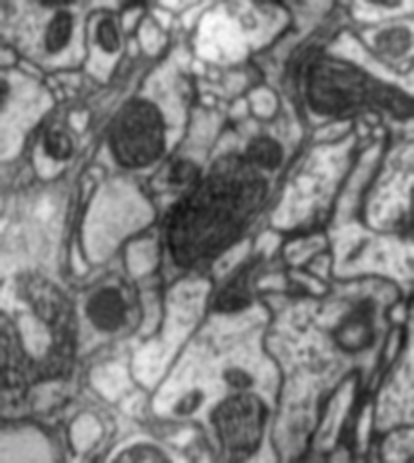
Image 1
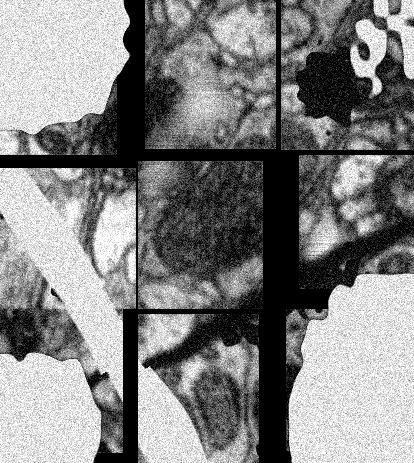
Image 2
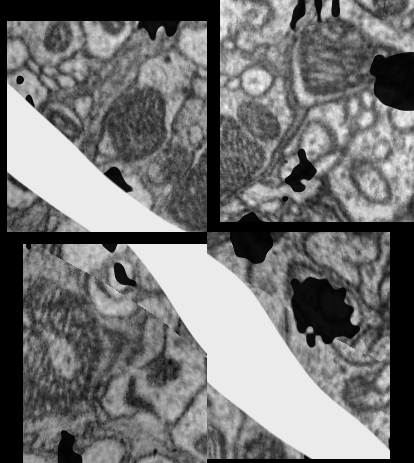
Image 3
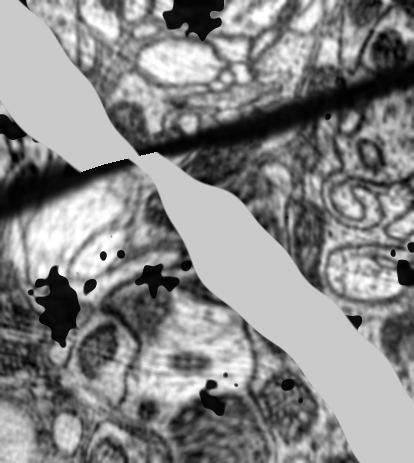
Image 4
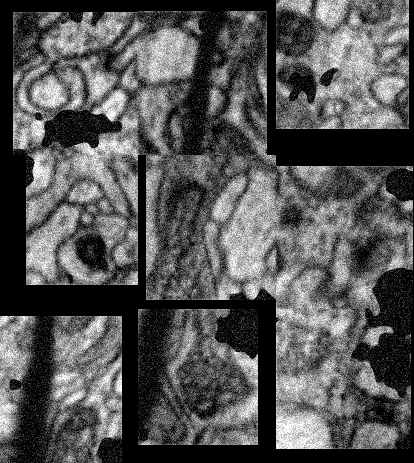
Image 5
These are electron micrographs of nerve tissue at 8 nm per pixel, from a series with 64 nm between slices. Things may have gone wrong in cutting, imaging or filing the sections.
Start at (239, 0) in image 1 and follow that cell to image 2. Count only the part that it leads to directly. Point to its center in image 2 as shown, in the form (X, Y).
(255, 32)

